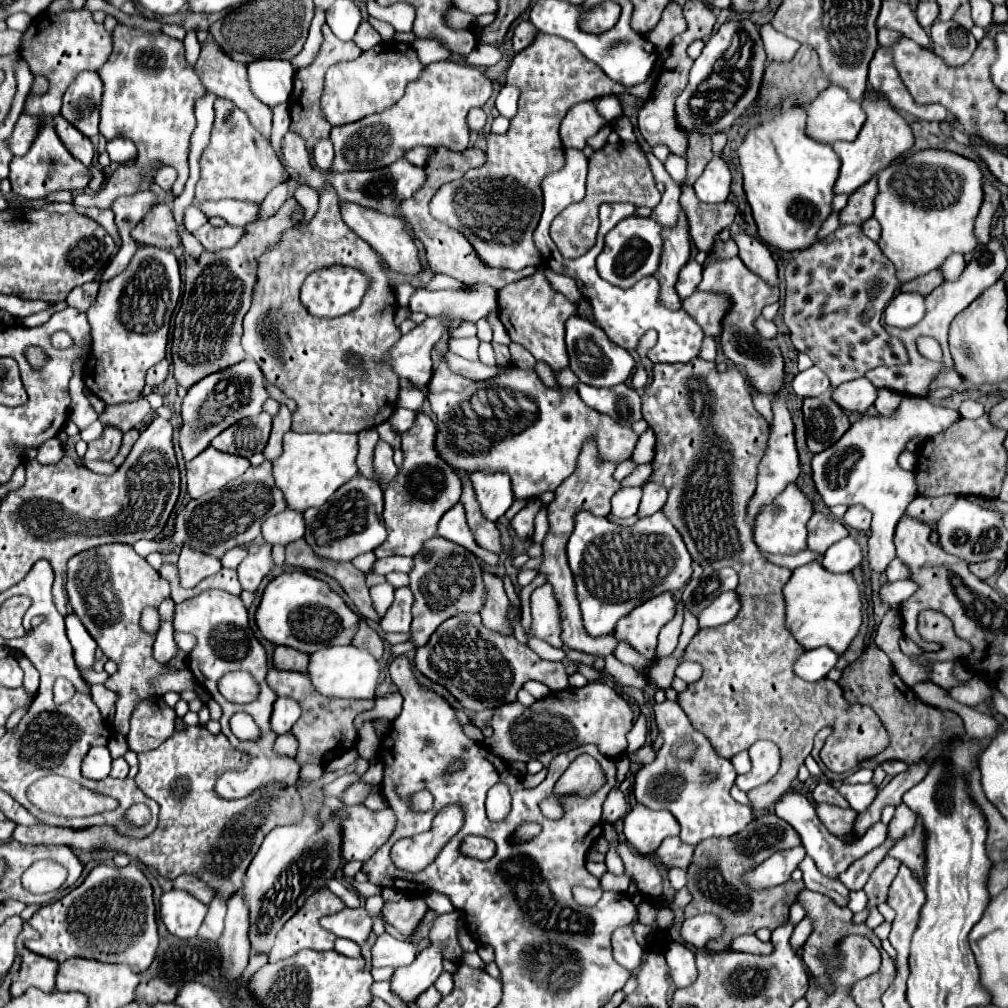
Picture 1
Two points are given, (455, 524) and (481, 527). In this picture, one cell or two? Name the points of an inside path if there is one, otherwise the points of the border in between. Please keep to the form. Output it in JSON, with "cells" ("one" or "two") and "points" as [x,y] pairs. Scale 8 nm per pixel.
{"cells":"two","points":[[460,501],[464,506],[467,524],[471,529],[475,542],[481,548],[498,556]]}

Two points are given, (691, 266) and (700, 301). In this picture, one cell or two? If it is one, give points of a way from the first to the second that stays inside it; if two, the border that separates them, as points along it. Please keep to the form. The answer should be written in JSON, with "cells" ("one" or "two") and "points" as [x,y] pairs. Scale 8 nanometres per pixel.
{"cells":"two","points":[[682,301],[685,298],[692,296],[698,289]]}

